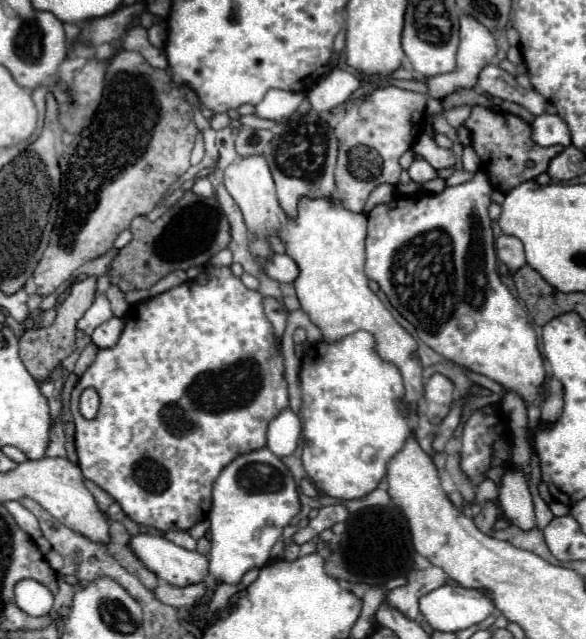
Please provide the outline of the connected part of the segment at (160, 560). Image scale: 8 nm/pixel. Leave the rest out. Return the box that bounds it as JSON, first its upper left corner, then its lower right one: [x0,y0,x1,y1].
[130,534,208,586]

